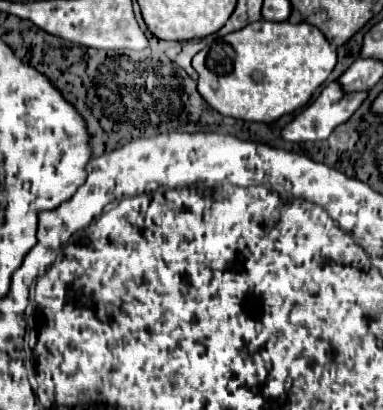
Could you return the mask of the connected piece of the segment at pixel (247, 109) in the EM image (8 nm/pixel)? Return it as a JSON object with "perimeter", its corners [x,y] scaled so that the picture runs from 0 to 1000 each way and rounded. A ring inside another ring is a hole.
{"perimeter":[[[679,49],[637,63],[569,107],[527,117],[501,161],[517,176],[517,224],[522,234],[574,278],[606,283],[648,298],[715,298],[742,278],[789,263],[820,229],[820,220],[851,200],[877,156],[877,122],[846,93],[846,83],[809,59],[757,59],[757,54],[700,54]],[[663,180],[684,180],[679,200],[663,200]]]}

